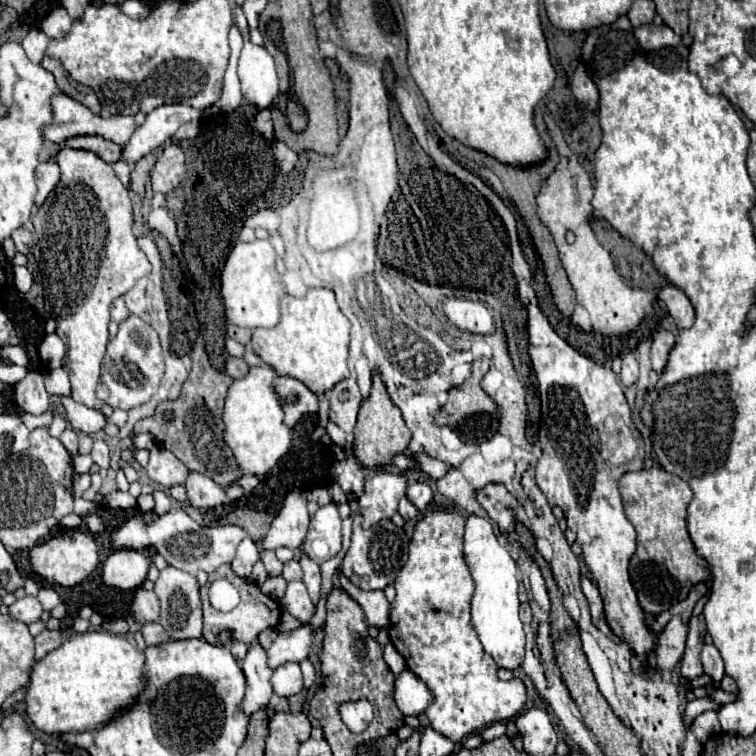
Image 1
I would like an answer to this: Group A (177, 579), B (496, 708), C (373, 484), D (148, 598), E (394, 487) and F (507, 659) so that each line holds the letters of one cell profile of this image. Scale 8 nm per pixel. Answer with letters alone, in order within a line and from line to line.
A
B
C E
D
F

